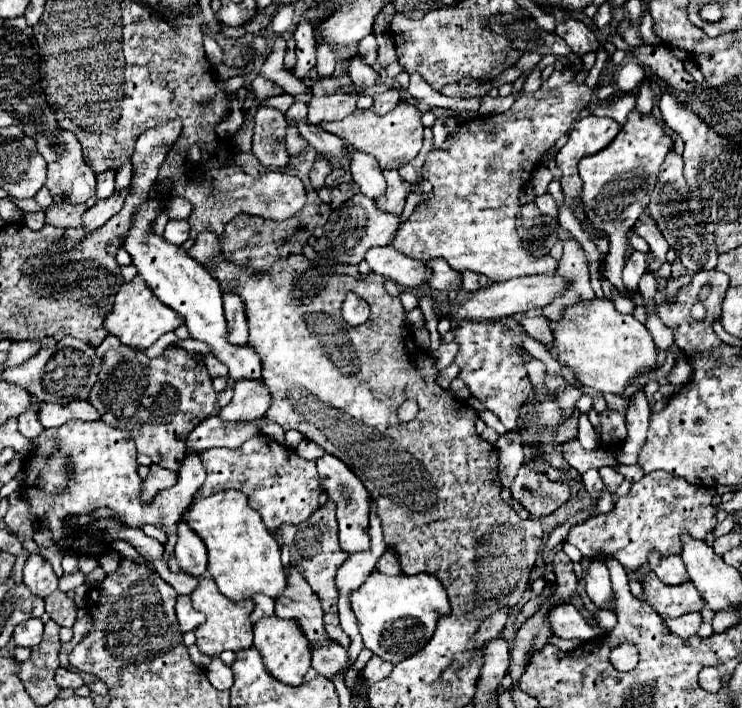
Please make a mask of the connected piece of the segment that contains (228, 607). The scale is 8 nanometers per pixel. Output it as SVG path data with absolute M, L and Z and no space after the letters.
M200 578L198 588L192 592L192 604L196 610L206 614L206 622L200 624L194 634L196 634L196 644L202 654L206 656L220 656L224 650L246 650L252 646L252 622L250 614L254 610L252 600L242 600L242 602L232 602L224 594L220 594L218 586L210 578Z

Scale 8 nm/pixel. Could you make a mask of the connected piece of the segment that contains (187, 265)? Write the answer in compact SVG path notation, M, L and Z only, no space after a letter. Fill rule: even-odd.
M146 200L146 204L140 204L134 210L132 218L132 228L126 234L126 242L122 244L124 250L132 256L134 266L138 268L138 274L148 282L152 292L172 310L184 316L186 326L190 330L190 336L196 340L206 342L218 360L222 360L228 366L228 376L232 382L236 380L262 380L260 374L260 358L254 352L252 346L232 346L226 340L226 320L224 320L224 310L222 310L222 290L218 282L210 276L210 272L196 262L194 258L188 256L180 246L168 244L164 236L156 236L152 232L152 224L156 216L162 212L162 202L160 200Z

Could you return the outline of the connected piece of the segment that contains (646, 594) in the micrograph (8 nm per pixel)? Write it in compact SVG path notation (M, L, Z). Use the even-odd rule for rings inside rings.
M648 572L642 578L642 586L642 600L648 602L662 618L678 618L682 614L700 612L704 608L704 600L692 582L668 586L662 584L654 572Z

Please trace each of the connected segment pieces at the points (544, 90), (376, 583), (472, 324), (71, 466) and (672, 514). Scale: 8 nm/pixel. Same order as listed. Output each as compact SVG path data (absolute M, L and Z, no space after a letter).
M566 66L564 70L554 70L554 72L550 74L550 78L548 78L548 80L544 80L544 82L542 82L542 86L540 86L536 92L518 96L510 110L506 110L506 112L502 112L502 114L494 114L494 116L480 116L480 118L466 120L466 122L462 122L462 124L458 126L458 130L456 130L454 134L450 134L450 136L446 138L446 142L444 142L444 144L434 146L434 148L428 152L428 158L426 158L426 162L424 162L424 166L422 166L422 178L424 178L424 180L430 180L430 184L432 184L432 194L430 194L430 198L426 198L424 202L420 202L420 204L416 206L416 210L412 212L410 220L398 228L398 234L394 236L392 246L394 246L396 250L400 250L400 252L406 252L406 256L412 256L412 258L418 258L418 260L444 258L444 260L446 260L446 262L448 262L456 272L472 270L472 272L478 272L478 274L488 276L492 282L504 282L504 280L508 280L508 276L552 274L552 272L554 272L554 264L556 264L556 262L554 262L554 258L552 258L552 256L532 258L532 256L526 252L526 248L522 246L522 242L518 240L516 226L514 226L514 222L516 222L516 214L514 214L514 210L518 210L518 208L520 208L518 192L520 192L520 188L530 180L530 174L536 170L536 166L538 166L540 158L546 154L546 150L548 150L548 148L550 148L550 146L552 146L560 136L564 136L564 134L568 134L568 132L572 130L572 126L574 126L574 122L576 122L578 114L580 114L580 112L586 108L586 104L594 98L594 88L590 90L590 86L586 86L586 84L578 84L574 76L576 76L574 66Z
M374 570L368 580L352 592L350 600L364 646L392 664L398 664L422 650L434 636L438 618L450 612L450 602L442 584L430 574L386 576Z
M468 320L466 324L458 324L454 330L454 342L460 348L454 360L460 366L458 378L464 380L474 398L478 398L490 412L500 418L506 430L516 426L518 410L532 392L532 384L524 366L524 356L528 356L528 352L522 346L522 338L524 332L510 330L502 320L490 324Z
M102 420L96 422L66 422L62 428L48 428L44 430L36 440L32 440L34 444L34 454L30 456L30 460L24 462L24 482L20 486L22 494L28 498L32 514L40 520L42 526L52 530L52 536L58 544L64 544L68 548L68 552L76 554L76 556L94 556L94 554L104 554L106 550L110 550L110 544L100 542L96 536L88 536L82 532L72 532L66 522L74 516L86 514L90 516L96 508L110 508L114 512L114 518L124 522L130 528L142 528L144 524L152 524L156 528L162 530L174 530L182 512L192 504L198 488L204 484L206 472L202 468L202 462L198 458L198 452L187 451L186 458L182 462L180 468L180 480L176 486L160 492L152 504L144 504L140 500L140 476L136 472L138 462L136 462L136 446L134 440L130 436L130 432L126 430L118 430L118 428L110 428L108 424L104 424Z
M656 470L634 482L632 490L618 498L612 512L574 524L566 536L566 542L576 546L588 560L602 560L602 556L608 556L618 560L626 570L636 570L648 562L648 552L654 548L664 556L680 554L682 532L704 540L714 528L714 518L718 512L718 506L714 506L712 498L714 488L692 486L682 478Z

